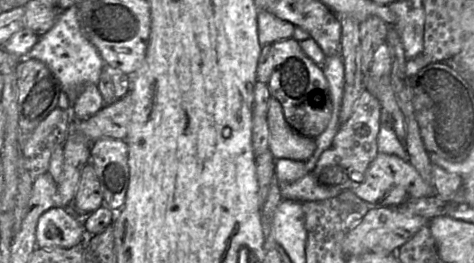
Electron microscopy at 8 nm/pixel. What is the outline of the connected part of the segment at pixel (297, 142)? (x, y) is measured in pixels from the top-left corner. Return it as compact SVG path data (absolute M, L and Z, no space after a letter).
M270 97L267 111L269 151L275 160L307 161L314 153L315 138L303 136L286 122L277 100Z

